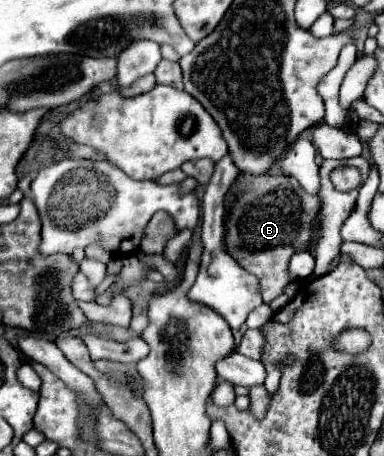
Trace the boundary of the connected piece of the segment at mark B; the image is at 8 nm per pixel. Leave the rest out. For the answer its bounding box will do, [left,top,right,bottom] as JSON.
[227,175,315,303]

